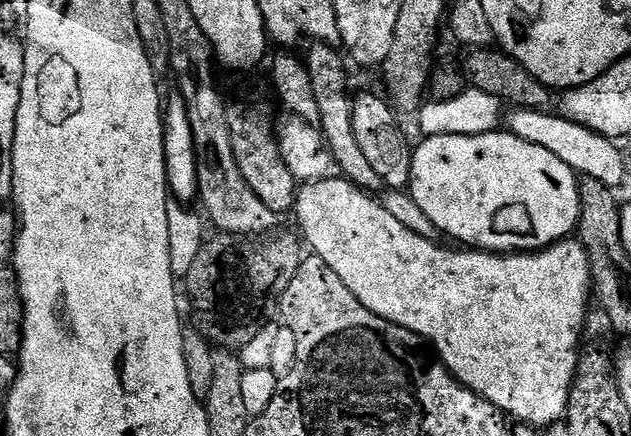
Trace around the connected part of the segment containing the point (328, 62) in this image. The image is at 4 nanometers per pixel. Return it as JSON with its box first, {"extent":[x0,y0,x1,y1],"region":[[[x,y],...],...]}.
{"extent":[303,42,381,190],"region":[[[328,42],[313,43],[308,56],[303,57],[303,62],[310,74],[310,86],[314,86],[314,102],[318,106],[318,125],[328,153],[334,158],[339,175],[365,190],[376,190],[381,187],[378,174],[374,166],[362,154],[362,146],[358,146],[358,138],[354,134],[354,122],[352,121],[353,93],[348,93],[348,72],[344,69],[345,57],[339,51],[335,52],[333,45]]]}

